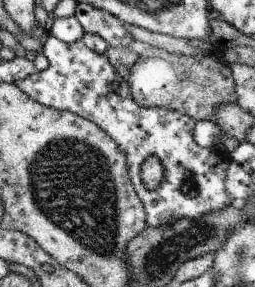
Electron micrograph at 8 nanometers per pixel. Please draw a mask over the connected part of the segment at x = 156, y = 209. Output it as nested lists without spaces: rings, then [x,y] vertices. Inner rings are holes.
[[[49,32],[44,37],[43,54],[49,62],[46,70],[37,71],[16,81],[28,97],[42,105],[75,113],[93,121],[124,151],[128,175],[144,211],[147,227],[170,225],[178,219],[198,219],[206,213],[216,213],[239,203],[226,191],[226,169],[229,153],[215,147],[203,148],[194,141],[196,120],[181,111],[146,108],[138,105],[130,95],[128,81],[116,73],[106,53],[96,53],[86,47],[83,39],[64,43]],[[150,155],[156,155],[164,167],[164,177],[158,189],[146,189],[140,183],[139,166]]]

